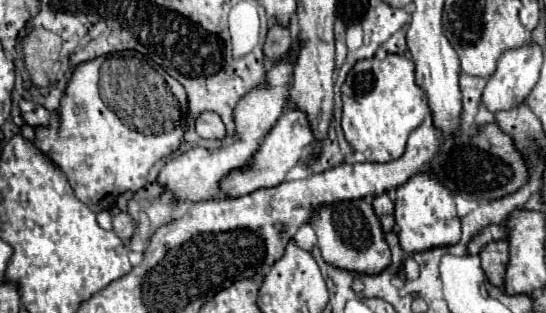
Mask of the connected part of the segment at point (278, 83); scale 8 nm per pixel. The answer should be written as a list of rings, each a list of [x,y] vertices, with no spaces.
[[[286,58],[276,62],[266,78],[266,86],[262,88],[256,88],[252,90],[250,94],[246,94],[236,110],[234,110],[234,122],[236,122],[236,140],[228,146],[222,146],[218,148],[216,152],[206,152],[204,148],[196,146],[196,148],[190,148],[188,152],[180,154],[178,158],[170,160],[162,172],[160,172],[160,178],[158,182],[174,194],[174,200],[212,200],[220,194],[220,188],[218,188],[218,182],[234,168],[244,168],[248,166],[250,158],[254,156],[254,152],[258,150],[258,144],[262,142],[262,138],[266,136],[266,132],[274,126],[274,122],[280,118],[280,114],[284,112],[286,108],[286,102],[288,102],[288,82],[290,82],[290,76],[292,76],[292,68],[294,64],[290,64]]]

